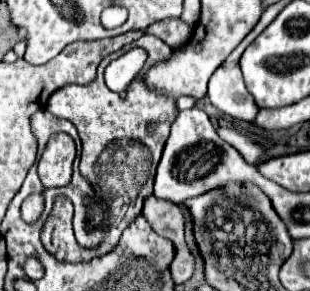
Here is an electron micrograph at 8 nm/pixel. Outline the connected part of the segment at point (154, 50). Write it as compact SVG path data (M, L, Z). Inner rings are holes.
M142 36L140 40L136 40L134 44L130 44L128 48L134 48L134 46L140 46L148 52L148 58L146 58L146 64L144 64L144 70L148 70L154 62L160 62L160 60L166 60L170 54L172 54L172 48L166 46L160 38L154 38L154 36Z

